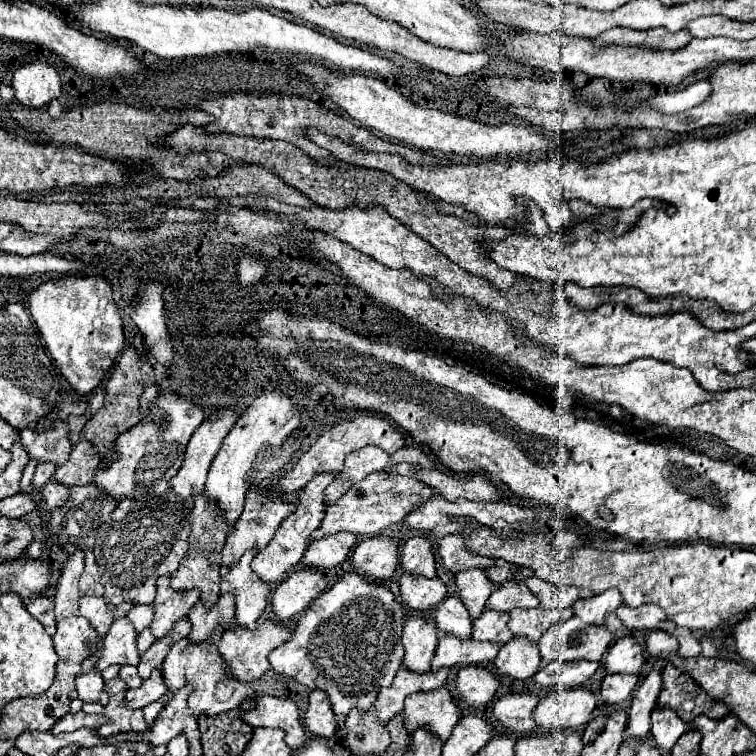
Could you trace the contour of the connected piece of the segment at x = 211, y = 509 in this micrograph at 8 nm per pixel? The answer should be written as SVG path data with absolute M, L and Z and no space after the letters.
M204 491L202 495L196 497L196 511L190 515L190 535L188 535L188 551L184 555L184 561L180 563L178 571L174 573L174 577L170 579L170 587L174 591L192 591L198 589L200 591L200 601L204 603L204 607L214 607L216 599L218 599L218 583L220 583L220 571L218 567L212 567L208 556L217 550L222 550L224 546L228 526L222 521L222 515L218 513L218 507L214 505L214 501L210 501Z

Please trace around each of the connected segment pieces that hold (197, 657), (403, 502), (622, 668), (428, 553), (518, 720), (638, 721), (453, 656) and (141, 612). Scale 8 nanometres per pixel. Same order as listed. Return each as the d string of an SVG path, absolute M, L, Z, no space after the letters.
M216 629L216 633L206 641L206 643L200 643L200 645L194 645L190 643L188 639L180 639L178 643L172 645L172 649L168 651L160 671L164 675L164 681L166 681L166 687L168 687L168 693L160 699L162 703L166 703L168 699L172 699L172 695L176 695L176 691L184 685L192 685L192 693L188 697L188 709L194 713L194 715L218 715L218 713L226 713L234 707L238 707L248 691L246 691L246 685L232 679L228 675L228 671L224 669L224 661L218 653L218 641L222 637L222 631Z
M372 473L366 479L352 485L334 505L330 505L324 513L324 519L320 527L310 535L310 541L334 535L334 533L352 533L358 537L370 537L378 535L392 523L400 523L416 505L430 499L434 491L420 481L412 477L402 475L384 475L384 473Z
M620 637L606 653L608 673L640 673L646 663L646 651L634 637Z
M428 537L408 539L400 553L400 565L406 573L414 573L422 577L436 577L432 541Z
M520 693L520 695L506 695L494 701L492 717L514 735L528 735L534 731L536 723L532 721L532 709L536 707L538 697Z
M658 659L652 673L642 681L642 685L636 689L632 697L632 705L628 711L628 723L626 723L626 737L642 739L650 731L650 713L654 707L654 701L658 697L658 691L662 687L660 683L660 671L664 667L664 661Z
M444 635L438 641L436 653L432 657L432 671L440 671L444 667L466 667L466 665L484 665L494 661L500 645L496 643L480 643L470 639L458 639L454 635Z
M134 605L128 611L126 619L130 619L130 623L134 623L134 627L136 627L136 633L140 633L142 629L146 629L152 623L152 615L154 615L152 605Z

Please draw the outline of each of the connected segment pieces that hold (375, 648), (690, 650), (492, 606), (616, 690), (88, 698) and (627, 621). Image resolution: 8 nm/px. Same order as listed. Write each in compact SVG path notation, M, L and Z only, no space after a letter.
M350 571L330 591L322 593L298 619L292 637L270 653L270 663L276 673L288 675L308 689L322 689L328 695L330 707L338 717L346 717L350 709L358 709L362 713L374 705L380 689L390 685L398 669L402 667L402 623L404 609L394 599L394 595L380 583L370 583L358 573Z
M682 629L682 633L678 631L678 637L682 637L682 641L678 643L678 655L680 657L696 657L698 655L698 641L694 639L694 635L688 629Z
M508 581L504 585L500 585L496 591L492 591L492 595L486 601L486 609L496 611L496 613L510 613L516 607L538 607L538 599L530 593L530 589L524 583L516 583L516 581Z
M606 675L600 685L600 697L604 705L620 705L632 693L638 683L638 675Z
M100 651L90 655L84 663L82 663L82 675L76 677L76 691L78 691L78 699L82 699L84 703L106 703L106 693L104 693L104 681L102 675L94 671L94 663L100 657Z
M646 603L646 605L640 605L636 609L622 605L616 609L616 615L622 621L622 625L630 631L632 629L662 629L668 633L676 633L674 623L668 621L666 613L656 605Z

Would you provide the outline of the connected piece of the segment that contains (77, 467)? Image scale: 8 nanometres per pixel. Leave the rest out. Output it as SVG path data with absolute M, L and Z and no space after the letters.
M80 441L74 449L72 455L68 457L68 463L60 465L54 473L52 473L52 481L56 483L64 483L66 487L74 487L74 485L86 485L90 483L96 467L98 467L100 459L94 455L94 449L88 441Z

